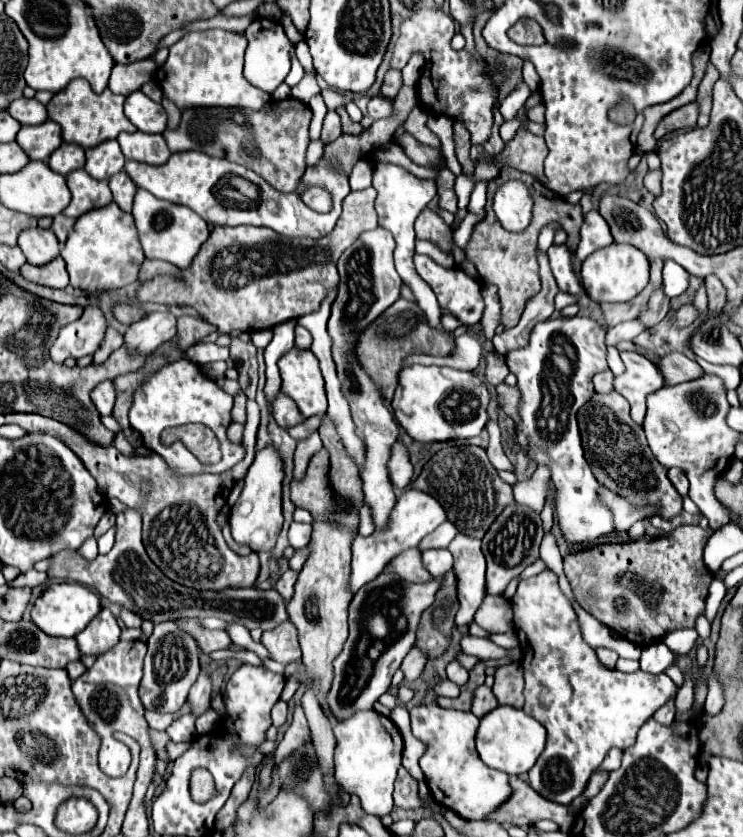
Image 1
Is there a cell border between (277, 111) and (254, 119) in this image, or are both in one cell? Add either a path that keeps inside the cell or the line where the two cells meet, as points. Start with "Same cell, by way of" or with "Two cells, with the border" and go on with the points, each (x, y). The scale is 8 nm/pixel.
Same cell, by way of (265, 119)

